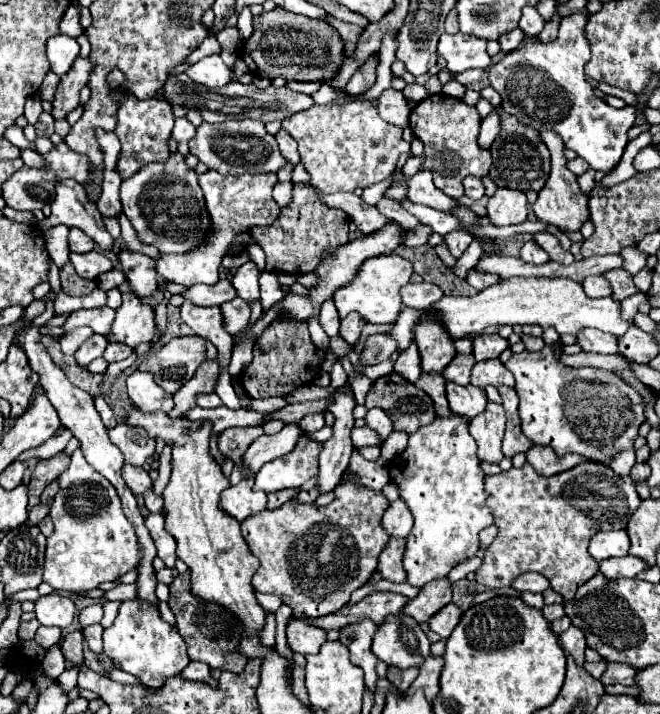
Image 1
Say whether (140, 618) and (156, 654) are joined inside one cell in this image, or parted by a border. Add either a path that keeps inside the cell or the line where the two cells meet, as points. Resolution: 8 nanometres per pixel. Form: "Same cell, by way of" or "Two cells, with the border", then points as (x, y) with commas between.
Same cell, by way of (148, 638)

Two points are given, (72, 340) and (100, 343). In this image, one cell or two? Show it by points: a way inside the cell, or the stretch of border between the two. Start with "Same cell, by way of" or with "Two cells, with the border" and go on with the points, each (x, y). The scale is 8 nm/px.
Two cells, with the border (74, 356), (76, 350), (95, 333)

